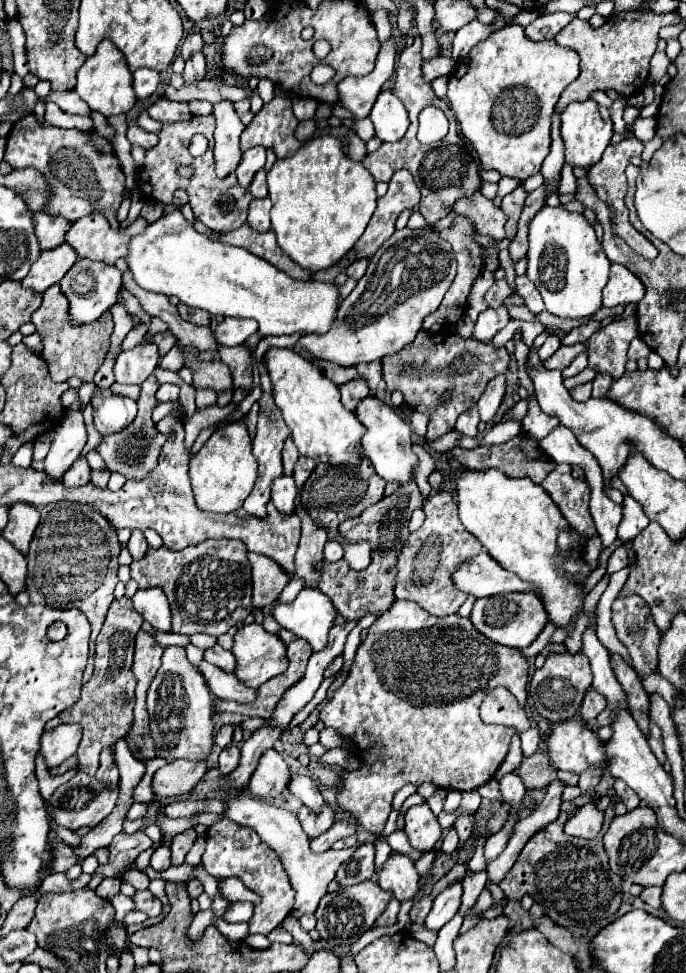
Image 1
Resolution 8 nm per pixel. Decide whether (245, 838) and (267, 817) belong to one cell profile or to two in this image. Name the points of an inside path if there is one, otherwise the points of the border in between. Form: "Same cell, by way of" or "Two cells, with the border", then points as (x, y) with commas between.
Two cells, with the border (222, 818), (232, 820), (235, 824), (239, 824), (239, 826), (254, 828), (255, 832), (261, 837), (261, 840), (271, 846), (281, 857), (287, 874)

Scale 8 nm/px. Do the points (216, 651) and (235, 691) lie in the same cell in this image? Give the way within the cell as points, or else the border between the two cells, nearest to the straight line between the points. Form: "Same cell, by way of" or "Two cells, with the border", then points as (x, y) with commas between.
Two cells, with the border (204, 659), (207, 662), (210, 662), (211, 664), (214, 664), (215, 666), (222, 668), (223, 670), (229, 671), (230, 673), (234, 673)

